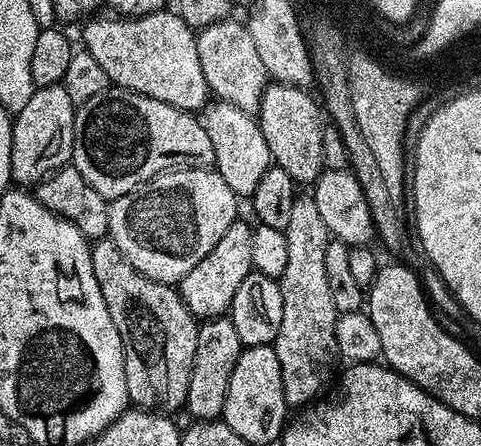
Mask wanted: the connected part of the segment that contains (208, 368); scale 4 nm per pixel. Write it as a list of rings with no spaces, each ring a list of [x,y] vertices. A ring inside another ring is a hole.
[[[229,316],[212,317],[199,324],[198,346],[192,359],[192,375],[188,379],[188,395],[184,406],[185,412],[190,413],[194,421],[216,421],[221,418],[224,395],[228,393],[228,379],[243,348],[240,335],[236,335],[236,327]]]

